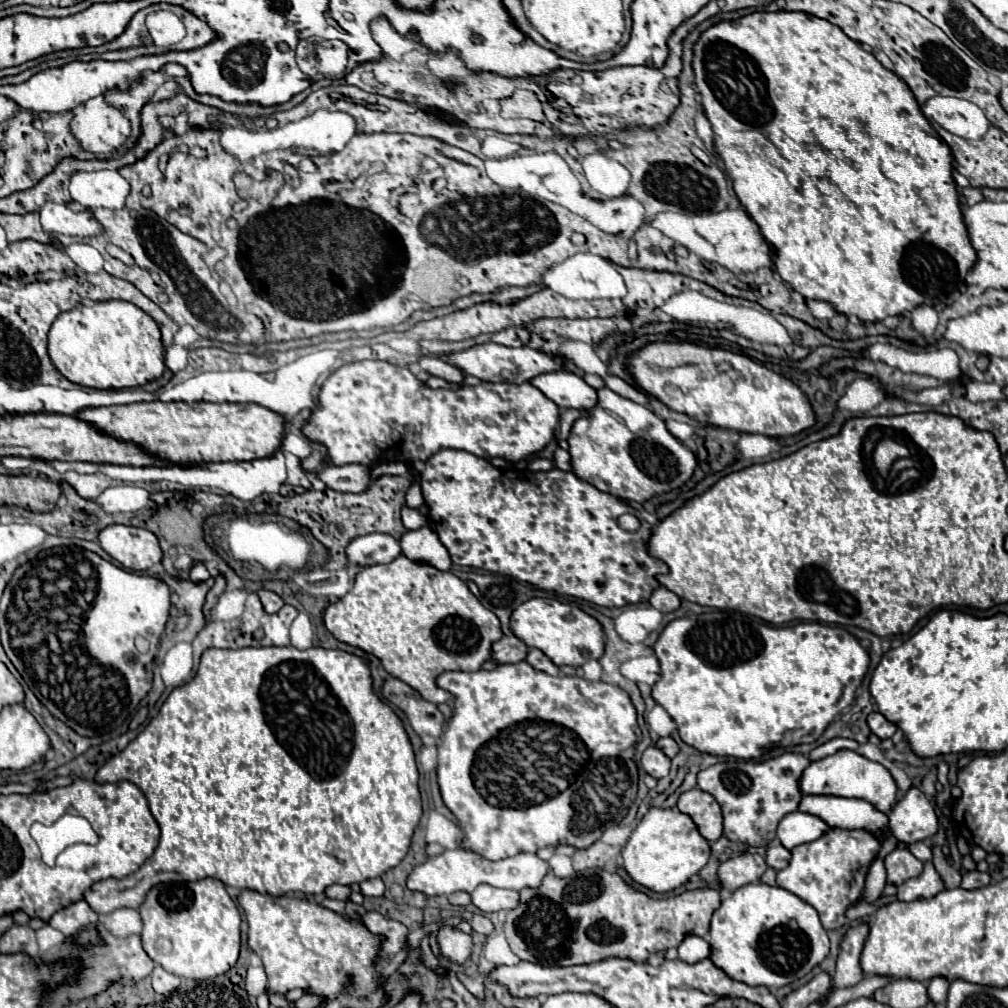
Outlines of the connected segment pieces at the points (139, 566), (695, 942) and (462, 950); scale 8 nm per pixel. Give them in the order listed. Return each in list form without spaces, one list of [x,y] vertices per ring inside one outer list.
[[[108,525],[98,533],[100,547],[124,569],[146,571],[162,561],[162,549],[152,531],[128,525]]]
[[[690,935],[682,941],[682,945],[678,947],[678,955],[682,961],[694,963],[694,961],[702,961],[706,957],[710,957],[710,945],[698,937],[698,935]]]
[[[442,927],[436,933],[436,941],[440,947],[440,955],[454,965],[462,965],[472,955],[472,937],[456,927]]]

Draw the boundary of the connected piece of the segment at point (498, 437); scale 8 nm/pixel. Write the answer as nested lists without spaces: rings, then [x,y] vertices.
[[[356,361],[356,363],[348,363],[348,365],[342,365],[340,369],[336,369],[326,381],[324,385],[320,387],[320,393],[318,393],[318,405],[310,411],[310,417],[308,421],[302,425],[302,433],[306,439],[314,441],[314,443],[320,443],[326,447],[328,451],[328,463],[330,465],[348,465],[348,463],[358,463],[358,465],[364,465],[364,467],[374,467],[378,463],[384,463],[384,461],[402,461],[402,463],[408,463],[408,459],[412,463],[418,463],[418,461],[426,461],[430,455],[438,453],[440,449],[464,449],[468,453],[474,453],[476,457],[486,457],[486,459],[494,459],[494,457],[502,457],[502,459],[508,459],[508,461],[520,461],[528,455],[534,455],[538,451],[542,451],[552,439],[554,439],[554,431],[556,431],[556,425],[558,425],[558,405],[554,401],[550,401],[542,391],[534,389],[534,385],[530,383],[522,383],[522,385],[514,385],[514,383],[480,383],[480,385],[462,385],[458,389],[432,389],[428,387],[426,383],[422,383],[408,367],[398,367],[398,365],[392,365],[388,361]]]

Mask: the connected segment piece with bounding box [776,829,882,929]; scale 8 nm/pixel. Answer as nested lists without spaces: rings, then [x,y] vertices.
[[[830,829],[818,841],[804,843],[792,849],[790,865],[778,871],[776,883],[782,889],[810,903],[826,929],[838,929],[846,923],[844,911],[862,897],[868,867],[880,849],[880,839],[864,829]]]

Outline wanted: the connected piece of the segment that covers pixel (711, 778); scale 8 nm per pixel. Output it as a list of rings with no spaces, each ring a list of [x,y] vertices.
[[[782,753],[766,761],[728,759],[698,773],[698,787],[716,797],[724,813],[724,835],[746,845],[768,845],[776,837],[780,819],[798,809],[802,799],[800,775],[810,761],[800,753]]]

